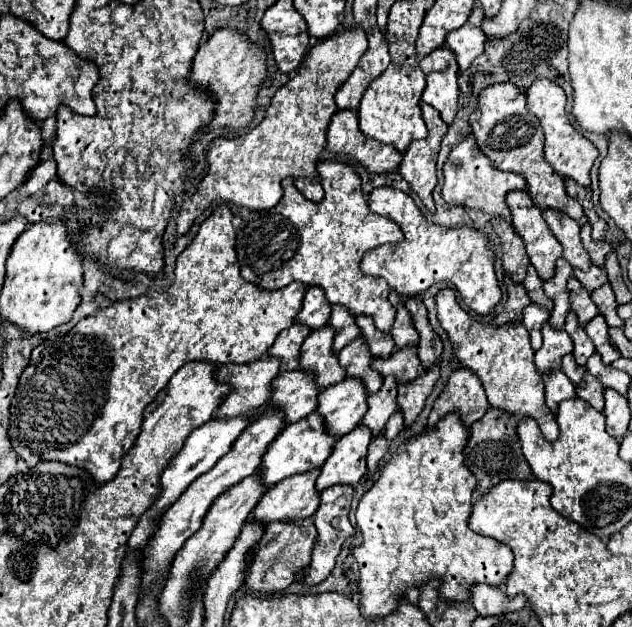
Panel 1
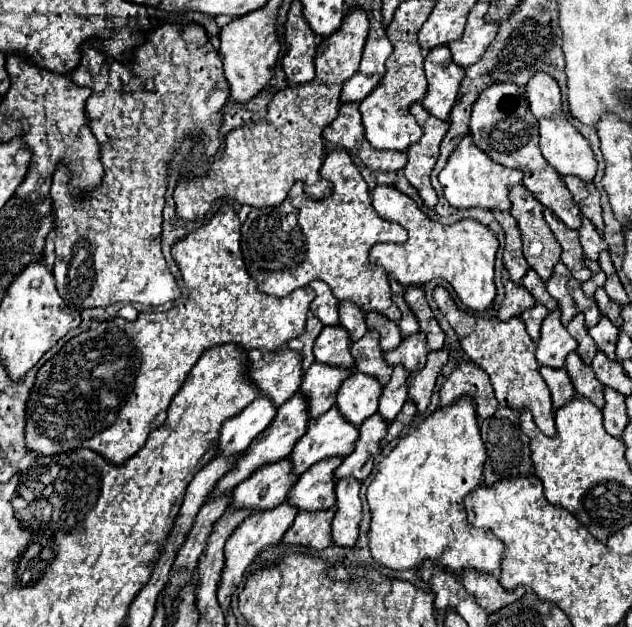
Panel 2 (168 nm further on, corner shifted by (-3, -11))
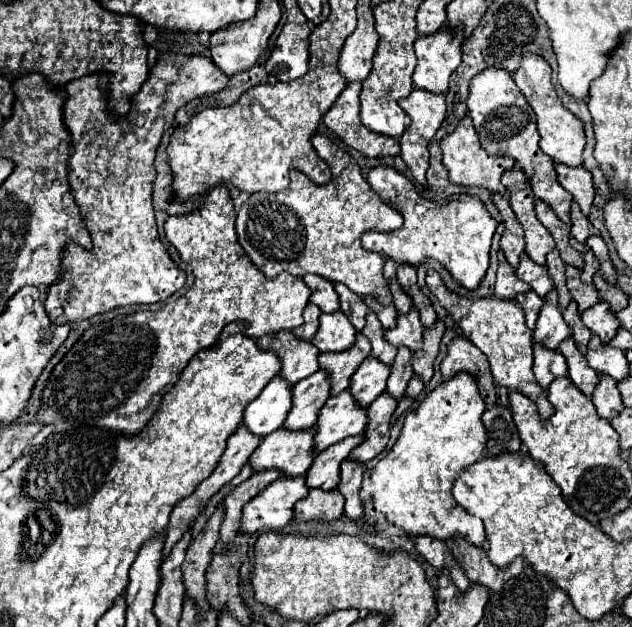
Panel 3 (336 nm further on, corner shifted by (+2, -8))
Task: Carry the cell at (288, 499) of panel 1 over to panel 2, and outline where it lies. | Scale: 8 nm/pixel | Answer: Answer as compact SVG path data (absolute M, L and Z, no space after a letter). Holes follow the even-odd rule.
M341 457L325 459L323 463L315 463L315 467L307 469L289 489L287 503L307 513L333 509L335 507L333 471L341 465L341 461L343 461Z

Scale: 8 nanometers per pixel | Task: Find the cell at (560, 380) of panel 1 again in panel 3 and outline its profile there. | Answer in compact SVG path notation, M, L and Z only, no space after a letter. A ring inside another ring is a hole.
M542 344L534 346L534 376L542 388L548 388L550 382L558 376L566 376L568 366L562 352L550 352Z

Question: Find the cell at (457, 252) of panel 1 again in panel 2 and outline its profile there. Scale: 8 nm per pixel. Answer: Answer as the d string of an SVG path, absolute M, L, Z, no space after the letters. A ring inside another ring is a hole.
M381 185L373 191L373 207L375 211L387 219L395 221L407 229L409 239L401 245L380 243L375 245L369 253L371 265L383 267L387 275L399 281L403 287L407 285L423 285L431 279L445 279L455 293L459 295L461 303L473 311L487 311L495 301L495 281L493 281L493 267L495 267L495 253L499 249L497 237L473 219L463 219L455 225L441 225L431 221L417 203L403 195L401 191Z

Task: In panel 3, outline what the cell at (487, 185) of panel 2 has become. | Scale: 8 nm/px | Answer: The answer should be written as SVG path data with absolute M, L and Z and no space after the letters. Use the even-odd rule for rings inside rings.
M464 116L460 120L460 124L456 126L456 130L452 134L446 134L440 140L440 148L444 154L444 166L448 168L450 174L450 182L452 184L464 184L464 186L482 186L488 188L490 192L498 192L498 194L506 194L506 188L502 186L500 178L506 170L510 170L514 166L512 158L506 156L492 156L488 154L482 146L480 146L480 138L472 126L470 116Z

